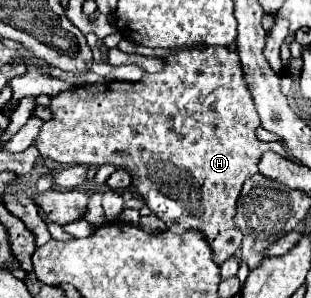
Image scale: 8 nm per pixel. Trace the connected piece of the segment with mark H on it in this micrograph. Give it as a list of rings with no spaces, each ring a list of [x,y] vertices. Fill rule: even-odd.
[[[205,47],[203,51],[201,49],[191,49],[191,51],[179,51],[179,53],[171,53],[171,55],[165,55],[163,57],[165,61],[165,69],[161,73],[145,73],[145,77],[137,83],[103,83],[103,85],[83,85],[83,87],[75,87],[71,91],[63,91],[61,95],[57,95],[55,99],[51,99],[51,113],[53,113],[53,119],[43,123],[37,139],[35,139],[35,145],[41,153],[41,157],[47,157],[47,159],[53,159],[53,161],[59,161],[59,163],[69,163],[69,165],[105,165],[105,163],[111,163],[115,165],[117,169],[127,169],[133,177],[133,187],[137,189],[137,193],[145,199],[147,207],[151,209],[153,215],[157,215],[171,233],[175,235],[181,235],[189,229],[197,229],[199,233],[203,233],[209,241],[209,247],[213,249],[213,261],[217,261],[217,265],[221,265],[225,259],[229,259],[241,245],[241,231],[235,227],[235,203],[237,203],[237,197],[239,197],[239,191],[241,191],[241,185],[245,183],[245,179],[253,177],[257,173],[257,163],[261,159],[261,155],[265,151],[273,151],[285,159],[289,159],[287,155],[287,149],[285,145],[281,143],[261,143],[257,141],[255,137],[255,129],[259,125],[259,117],[257,117],[257,111],[253,107],[253,99],[249,97],[249,91],[247,91],[247,85],[245,85],[245,77],[243,77],[243,71],[241,71],[241,65],[237,61],[237,53],[235,51],[229,51],[227,47]]]

